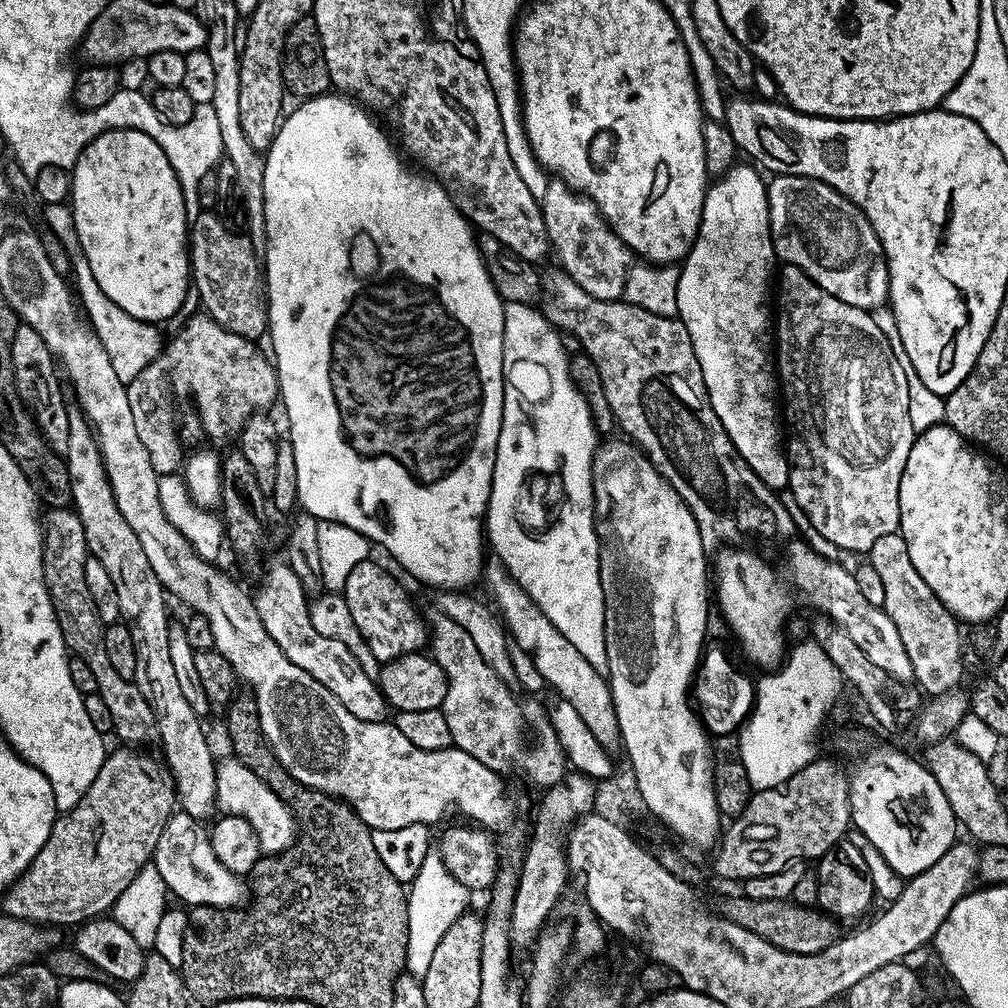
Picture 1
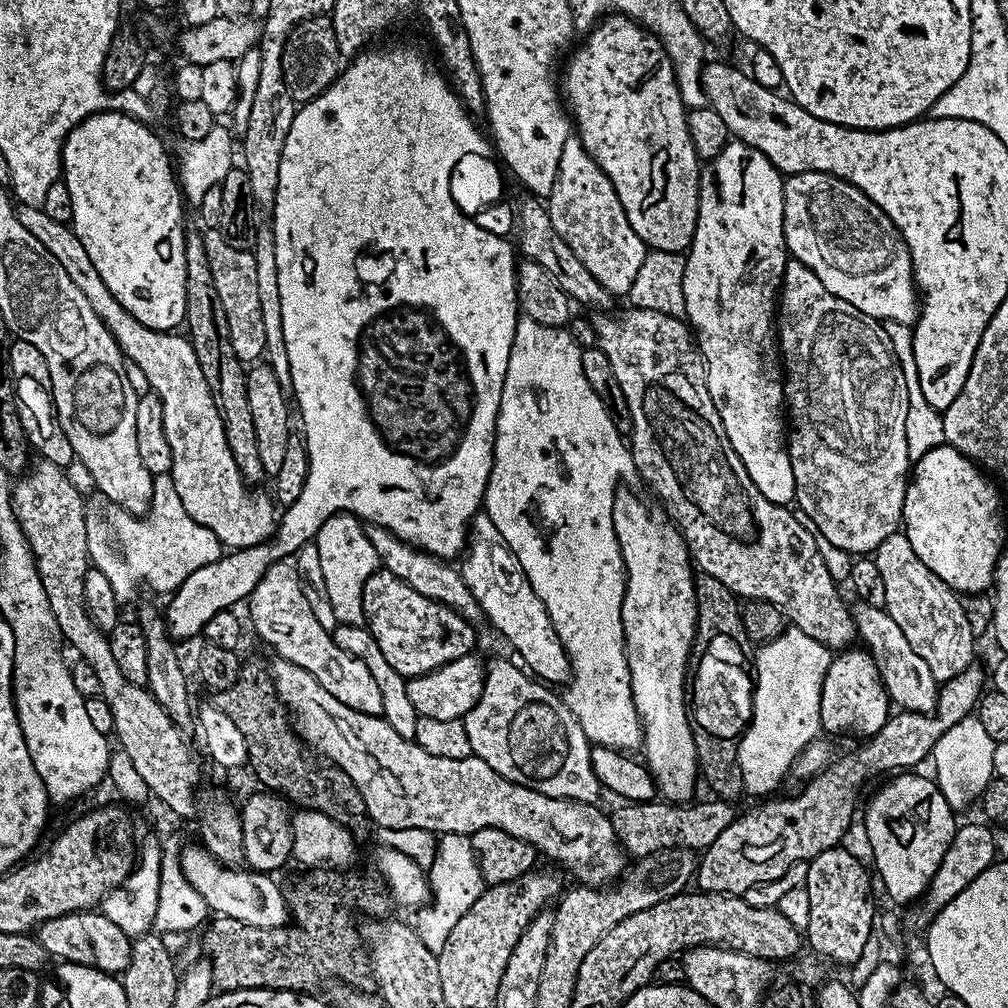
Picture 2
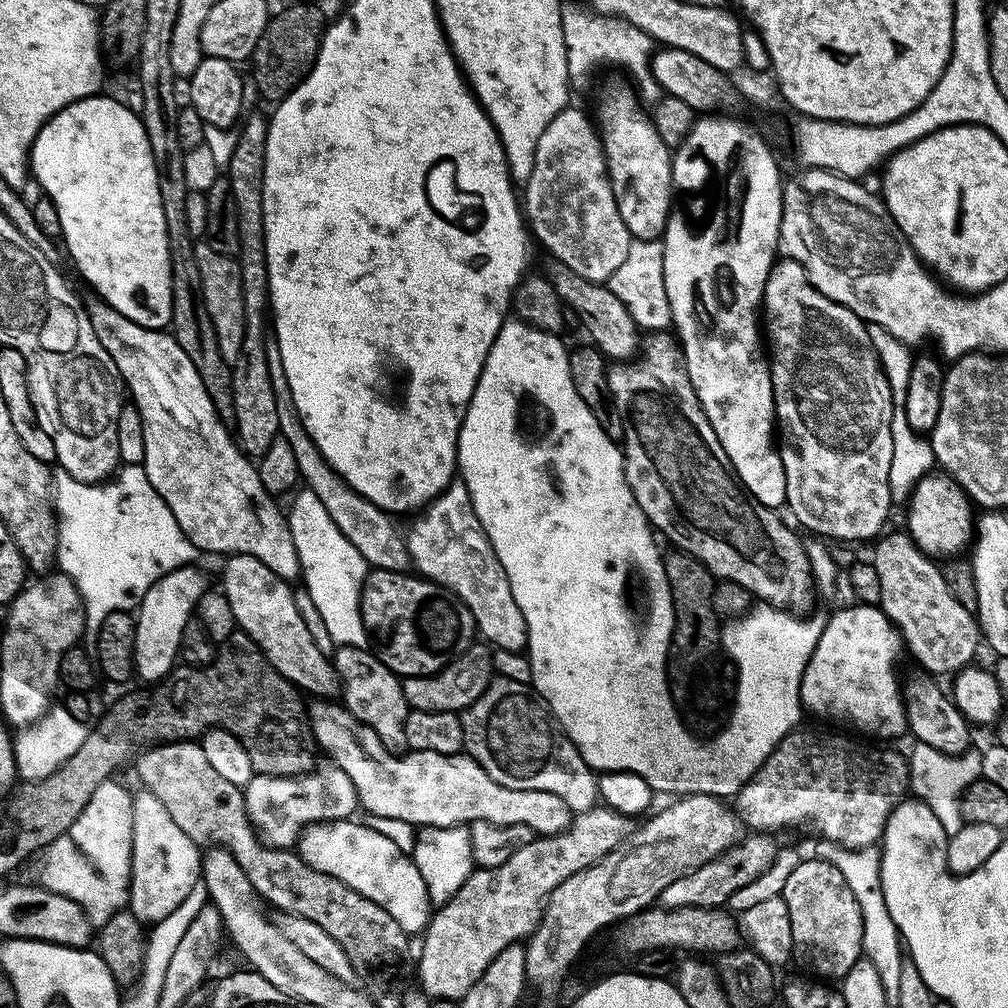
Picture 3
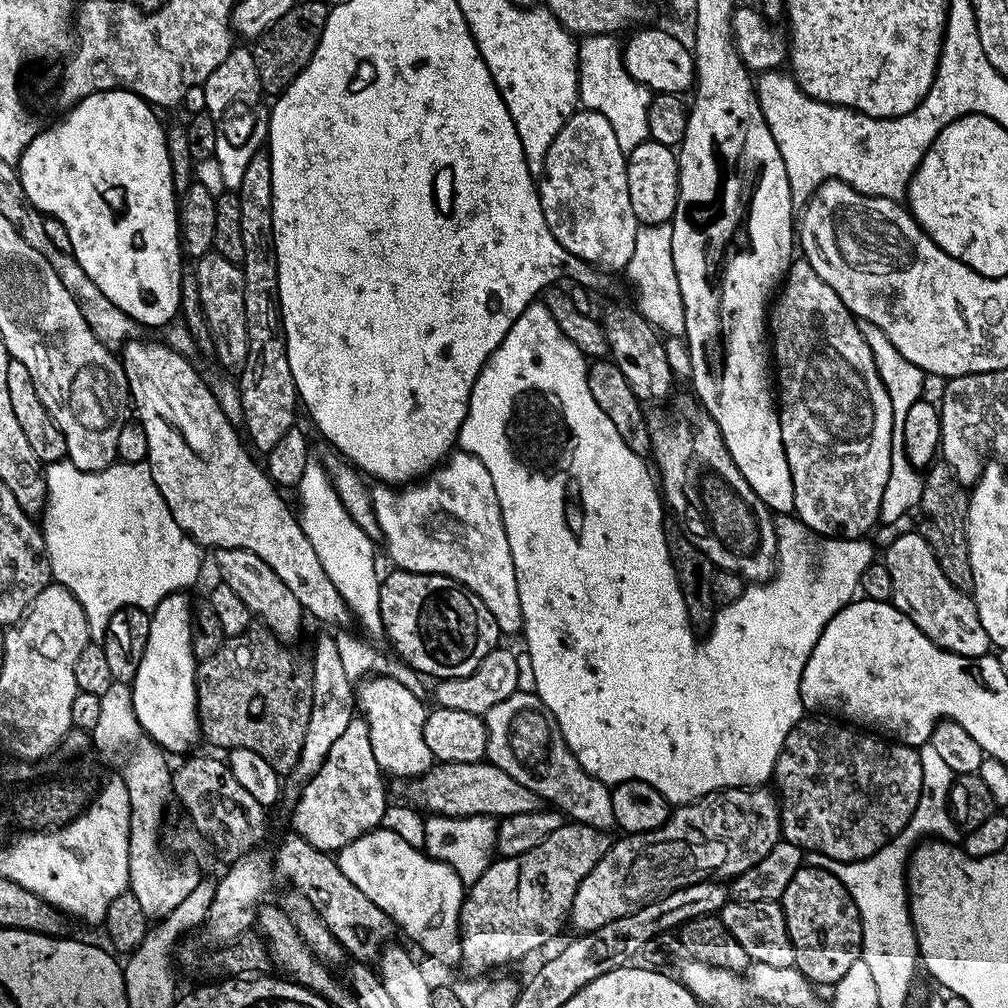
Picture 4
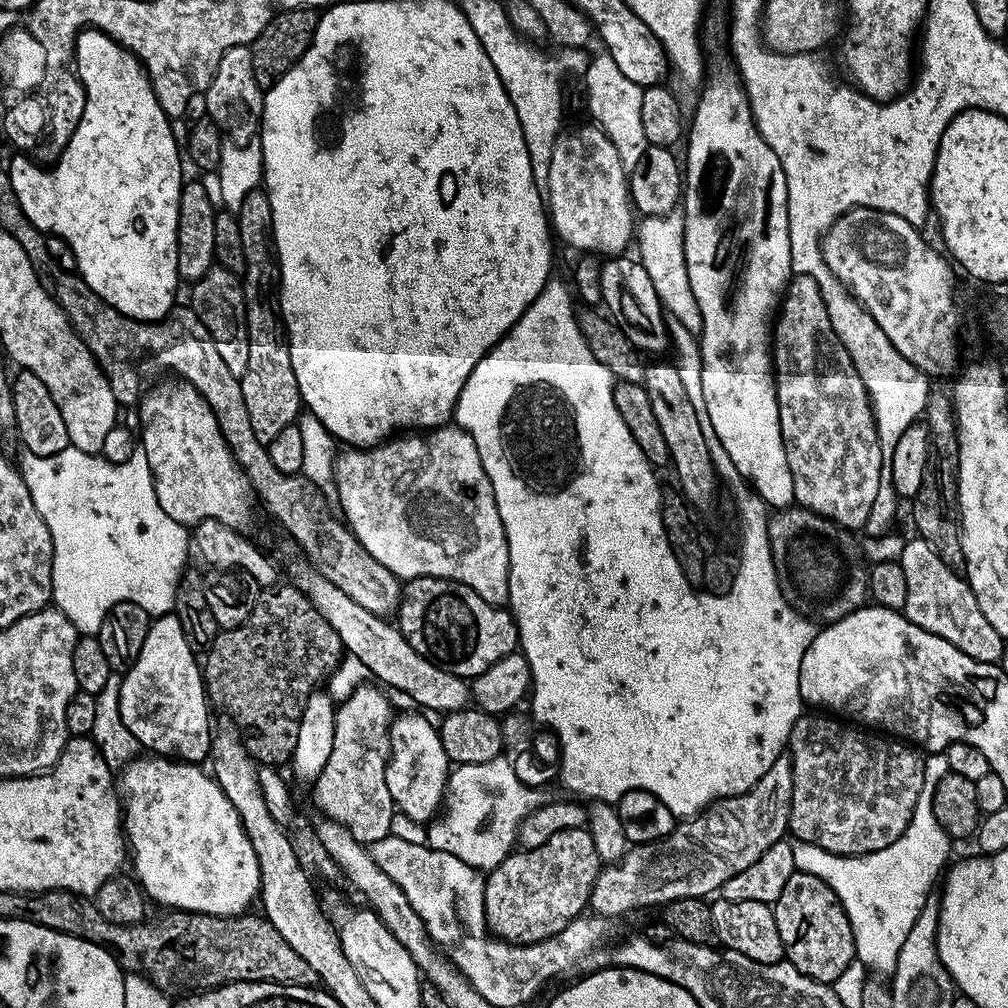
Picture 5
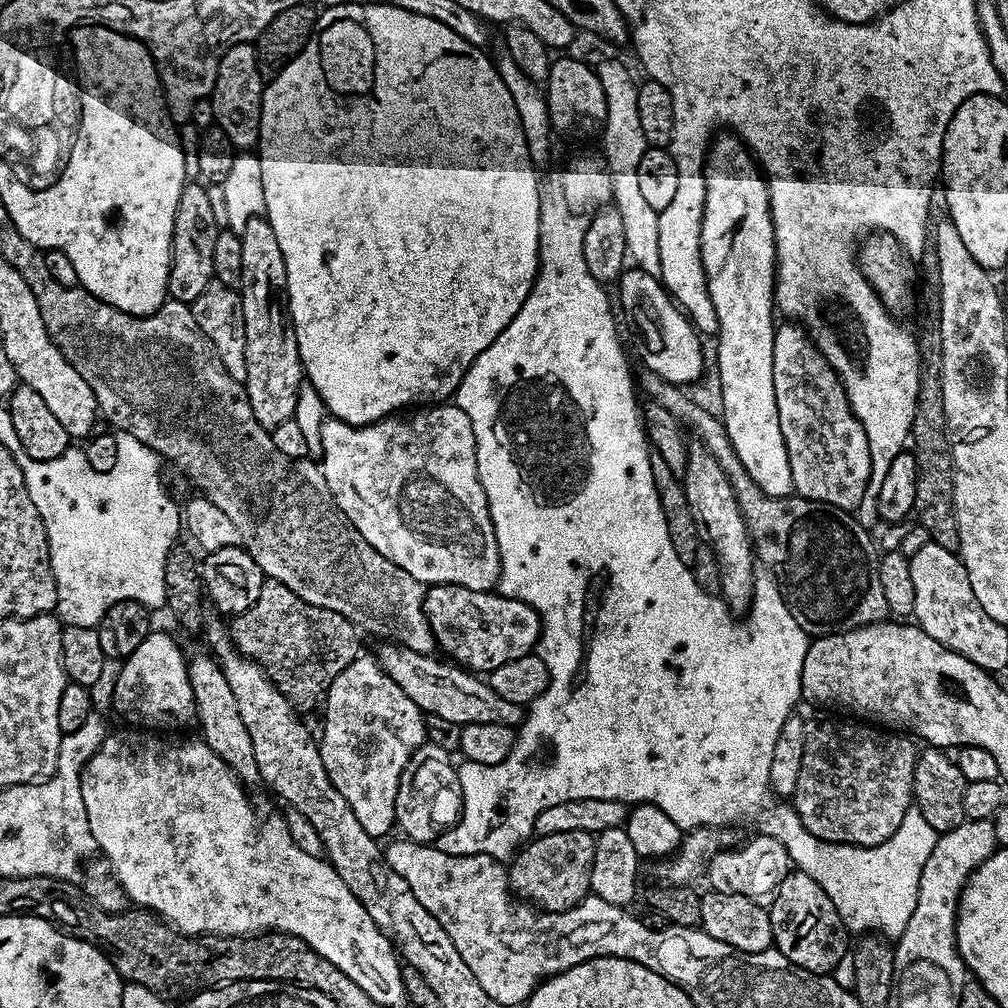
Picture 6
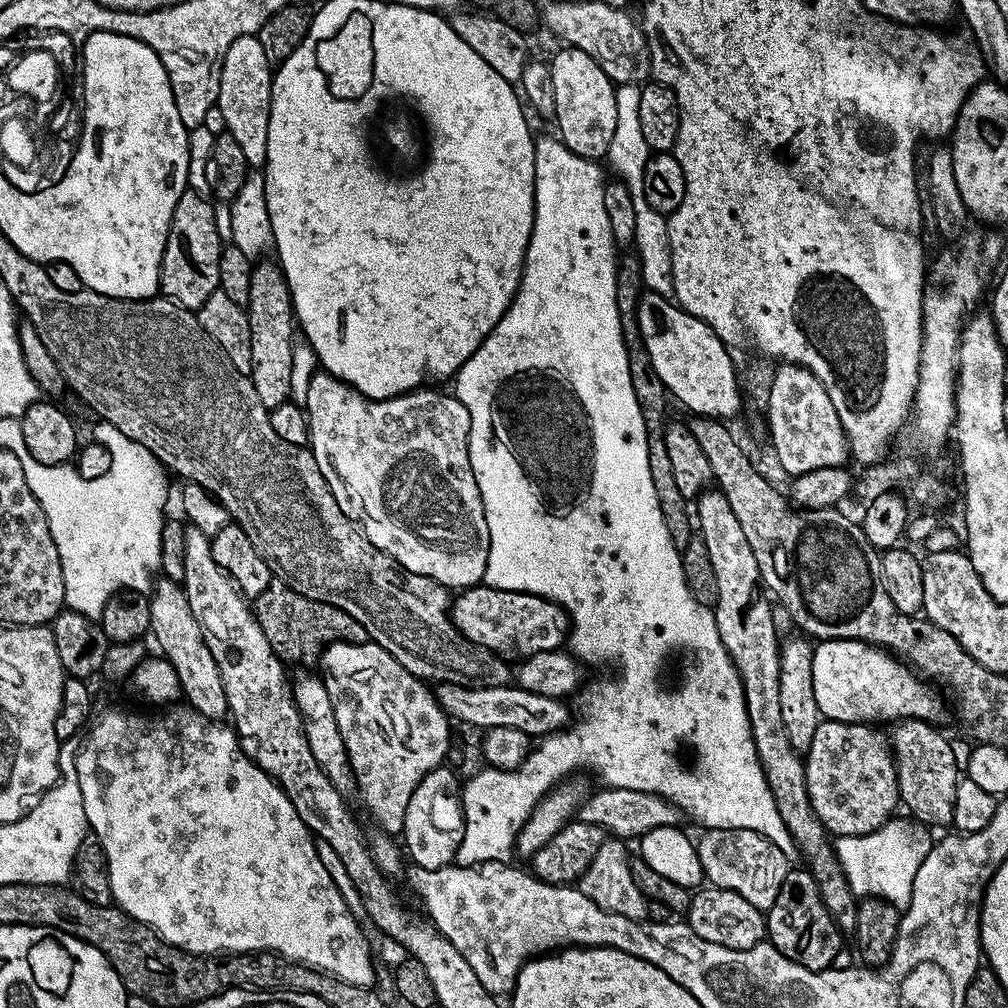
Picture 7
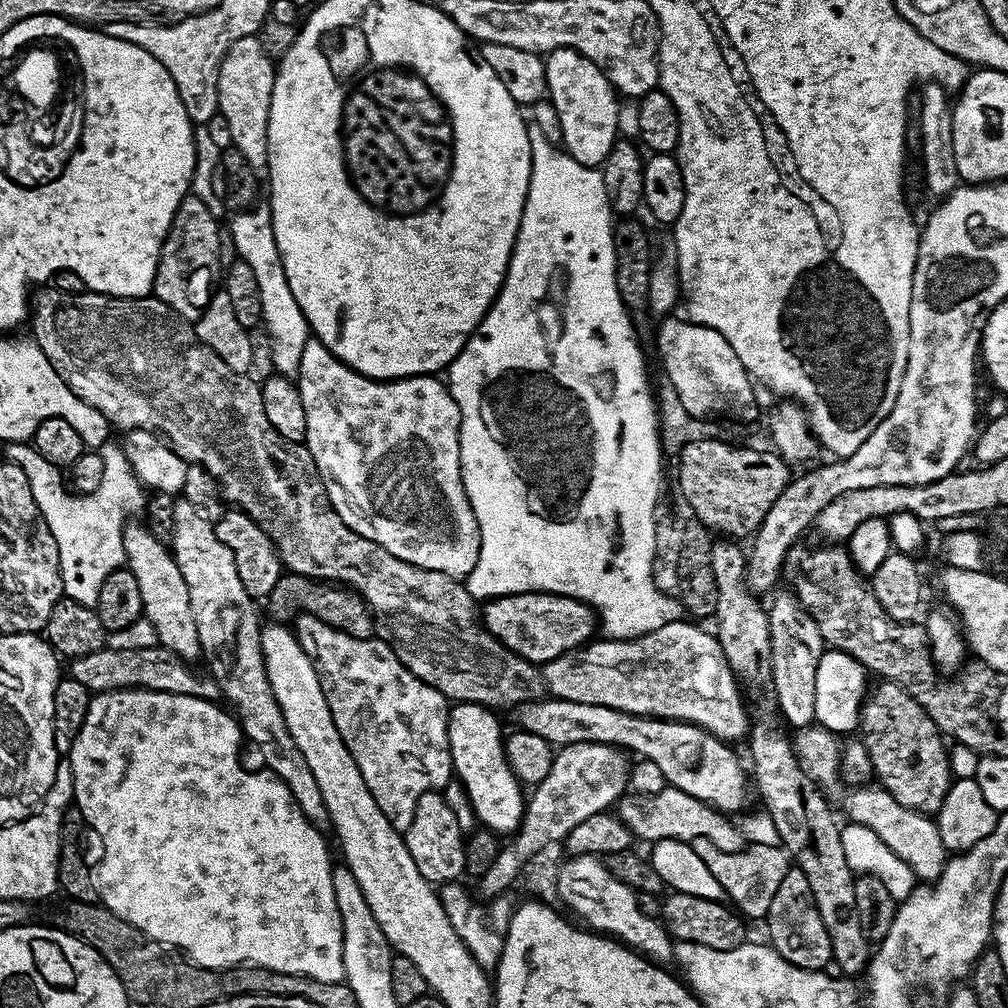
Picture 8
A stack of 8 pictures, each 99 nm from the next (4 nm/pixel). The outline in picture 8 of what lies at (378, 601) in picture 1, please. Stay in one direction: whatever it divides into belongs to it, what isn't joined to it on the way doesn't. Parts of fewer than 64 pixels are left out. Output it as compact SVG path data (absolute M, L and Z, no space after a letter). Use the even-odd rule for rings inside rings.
M513 592L511 596L489 599L482 608L482 623L502 646L537 666L583 648L598 632L598 617L590 605L552 592Z

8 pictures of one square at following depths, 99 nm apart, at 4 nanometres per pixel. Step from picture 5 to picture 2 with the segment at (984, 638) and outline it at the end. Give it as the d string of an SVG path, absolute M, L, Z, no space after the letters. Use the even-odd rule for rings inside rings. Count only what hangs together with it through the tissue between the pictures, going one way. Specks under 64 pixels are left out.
M898 530L882 541L875 550L874 559L886 585L883 609L898 622L902 634L906 634L906 642L910 642L926 661L926 666L930 666L930 674L943 682L966 670L974 662L972 655L976 652L978 637L971 632L965 601L914 554L914 546L910 546L910 538L903 531Z

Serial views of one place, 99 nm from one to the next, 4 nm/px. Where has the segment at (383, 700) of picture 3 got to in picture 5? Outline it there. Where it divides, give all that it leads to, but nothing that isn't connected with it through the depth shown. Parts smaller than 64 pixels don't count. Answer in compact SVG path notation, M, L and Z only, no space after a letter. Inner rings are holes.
M408 712L405 716L397 715L393 719L392 729L388 731L392 750L388 753L386 786L399 815L427 825L441 811L446 799L450 761L446 750L442 750L437 725L431 724L427 720L429 717L424 716Z

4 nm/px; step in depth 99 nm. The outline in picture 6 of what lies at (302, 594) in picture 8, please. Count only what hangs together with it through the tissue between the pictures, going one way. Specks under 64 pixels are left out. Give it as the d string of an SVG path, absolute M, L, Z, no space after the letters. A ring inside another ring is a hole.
M265 579L258 602L230 624L236 651L256 661L276 689L294 706L319 701L332 679L361 655L360 640L349 617L333 608L319 608L294 594L290 586Z

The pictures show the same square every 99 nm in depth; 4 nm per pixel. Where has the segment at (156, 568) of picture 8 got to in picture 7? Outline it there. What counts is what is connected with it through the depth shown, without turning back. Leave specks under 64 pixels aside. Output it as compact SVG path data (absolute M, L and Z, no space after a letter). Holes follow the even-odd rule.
M157 579L148 605L151 639L156 639L156 644L160 647L159 655L168 660L170 666L174 666L187 707L198 710L198 714L211 720L223 721L229 715L226 686L222 686L218 662L214 662L214 654L210 654L210 646L206 646L204 631L202 626L198 626L198 618L194 618L194 610L190 610L190 602L183 587L174 580Z

